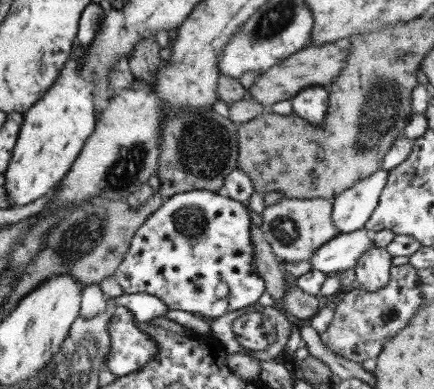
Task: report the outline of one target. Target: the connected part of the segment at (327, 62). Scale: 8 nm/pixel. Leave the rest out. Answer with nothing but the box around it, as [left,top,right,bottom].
[243,39,349,109]

